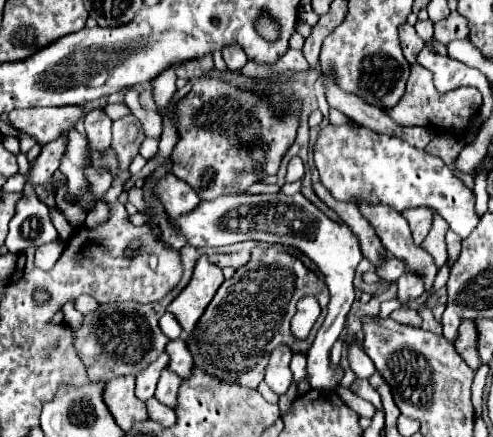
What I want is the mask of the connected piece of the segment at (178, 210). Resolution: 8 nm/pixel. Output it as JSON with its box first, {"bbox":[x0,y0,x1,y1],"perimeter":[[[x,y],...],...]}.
{"bbox":[153,173,201,217],"perimeter":[[[169,173],[161,181],[157,181],[157,189],[153,189],[153,193],[157,193],[157,197],[161,197],[161,205],[165,205],[165,211],[171,217],[189,213],[201,201],[197,197],[197,193],[193,191],[193,187],[181,179],[177,179],[173,173]]]}

